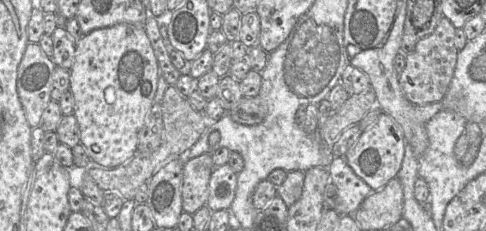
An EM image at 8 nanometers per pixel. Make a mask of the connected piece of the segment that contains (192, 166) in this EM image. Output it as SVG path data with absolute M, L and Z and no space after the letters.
M202 154L192 159L184 157L183 212L194 214L207 205L214 168L211 154Z

